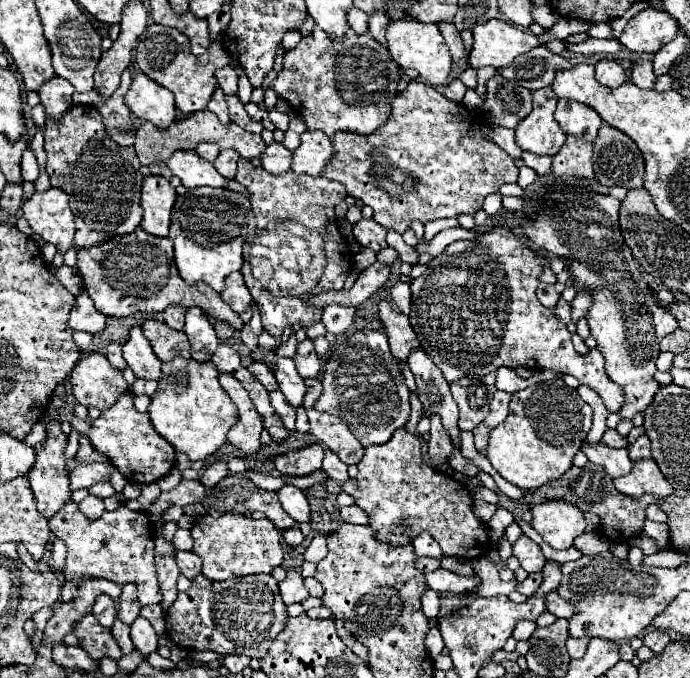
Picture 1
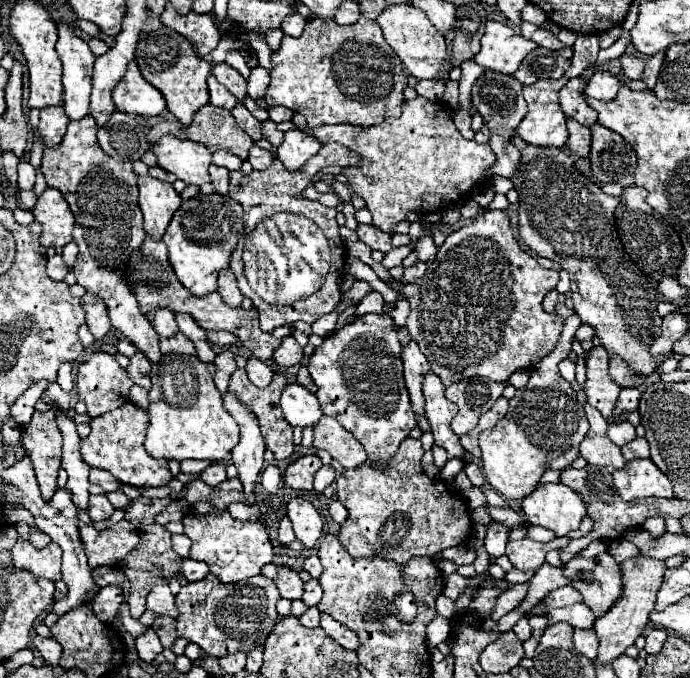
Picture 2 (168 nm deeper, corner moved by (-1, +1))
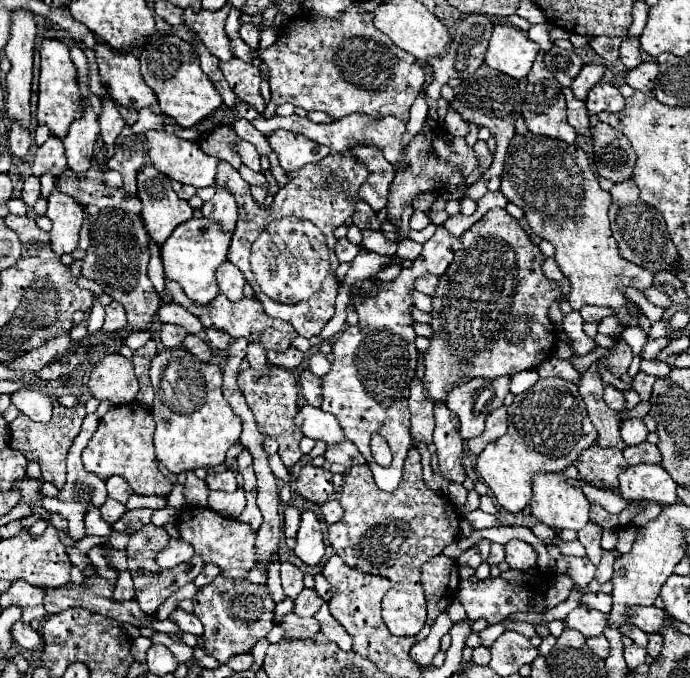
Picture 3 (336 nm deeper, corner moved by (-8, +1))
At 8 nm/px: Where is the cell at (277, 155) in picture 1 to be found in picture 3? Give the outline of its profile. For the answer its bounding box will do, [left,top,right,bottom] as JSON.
[233,141,261,171]

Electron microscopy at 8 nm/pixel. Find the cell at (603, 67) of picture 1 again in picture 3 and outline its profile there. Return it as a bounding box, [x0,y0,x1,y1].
[587,83,625,115]

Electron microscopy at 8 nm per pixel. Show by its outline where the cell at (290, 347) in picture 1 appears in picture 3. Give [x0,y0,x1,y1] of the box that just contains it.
[167,281,297,351]

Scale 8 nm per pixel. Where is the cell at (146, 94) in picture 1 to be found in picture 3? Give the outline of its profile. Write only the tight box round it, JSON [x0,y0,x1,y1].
[93,43,157,111]

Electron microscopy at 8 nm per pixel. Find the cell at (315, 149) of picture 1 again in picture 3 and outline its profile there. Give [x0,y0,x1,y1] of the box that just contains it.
[267,129,331,171]

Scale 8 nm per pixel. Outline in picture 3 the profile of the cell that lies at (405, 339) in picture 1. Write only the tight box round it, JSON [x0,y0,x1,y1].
[409,379,435,447]

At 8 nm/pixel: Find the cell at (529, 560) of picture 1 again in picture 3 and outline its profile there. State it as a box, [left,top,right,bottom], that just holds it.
[505,539,537,571]

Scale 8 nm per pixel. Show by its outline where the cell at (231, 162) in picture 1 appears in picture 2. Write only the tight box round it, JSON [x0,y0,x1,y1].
[210,165,230,195]

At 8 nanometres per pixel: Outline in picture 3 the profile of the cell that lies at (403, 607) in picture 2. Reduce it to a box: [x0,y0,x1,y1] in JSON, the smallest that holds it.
[327,449,459,635]

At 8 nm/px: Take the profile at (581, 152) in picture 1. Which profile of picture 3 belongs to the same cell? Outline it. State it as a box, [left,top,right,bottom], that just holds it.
[563,87,589,135]

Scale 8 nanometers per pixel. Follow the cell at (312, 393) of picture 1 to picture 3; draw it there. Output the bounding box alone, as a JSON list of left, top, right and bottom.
[299,371,321,407]

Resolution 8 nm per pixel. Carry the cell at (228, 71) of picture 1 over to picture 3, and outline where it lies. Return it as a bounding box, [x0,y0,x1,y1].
[221,59,265,113]

